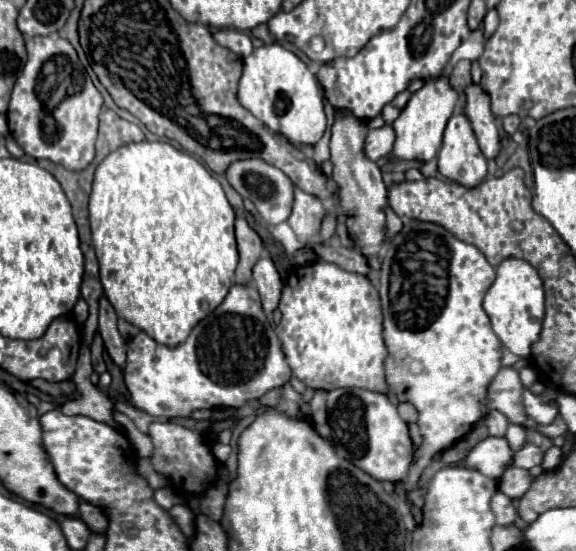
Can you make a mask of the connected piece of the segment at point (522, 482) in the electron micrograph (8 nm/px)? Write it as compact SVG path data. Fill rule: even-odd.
M511 466L499 478L499 490L509 498L521 498L531 486L531 474L525 468Z

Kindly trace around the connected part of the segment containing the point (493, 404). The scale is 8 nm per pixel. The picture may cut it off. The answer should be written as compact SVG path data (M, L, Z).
M501 368L489 386L487 408L499 410L511 424L523 424L527 420L523 408L523 384L519 372L513 368Z

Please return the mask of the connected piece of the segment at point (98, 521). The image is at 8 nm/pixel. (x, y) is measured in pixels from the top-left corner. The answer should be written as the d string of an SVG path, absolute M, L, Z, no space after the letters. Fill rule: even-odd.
M81 502L79 504L79 518L87 524L87 528L91 528L91 532L105 532L107 530L107 516L103 514L101 508Z

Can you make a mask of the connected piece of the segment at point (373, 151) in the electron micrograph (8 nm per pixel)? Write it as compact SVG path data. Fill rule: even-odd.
M385 124L381 128L369 130L367 142L365 142L365 154L371 160L379 160L391 152L393 144L395 144L395 130L389 124Z

